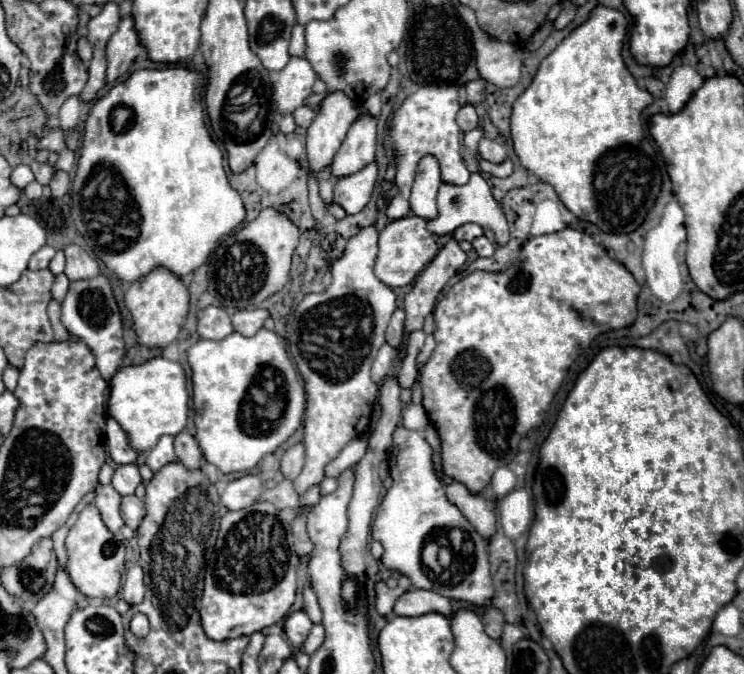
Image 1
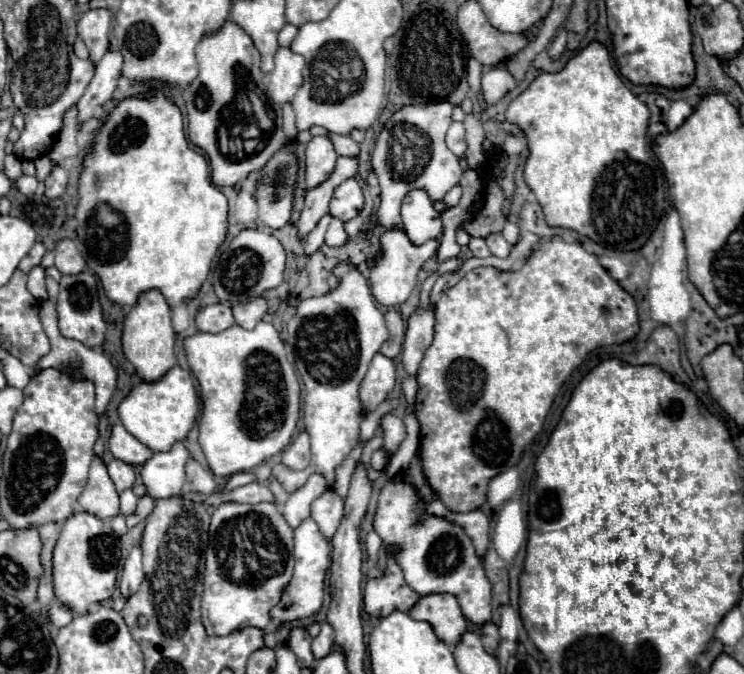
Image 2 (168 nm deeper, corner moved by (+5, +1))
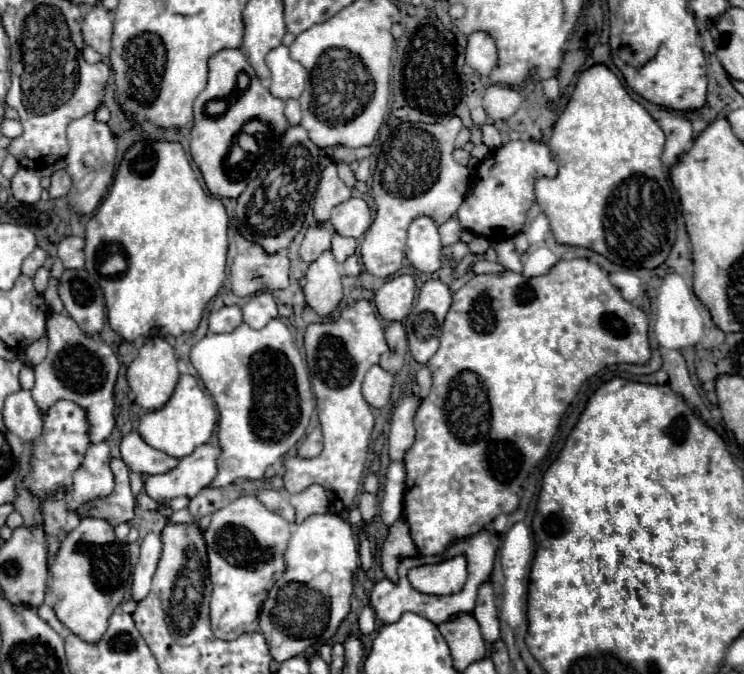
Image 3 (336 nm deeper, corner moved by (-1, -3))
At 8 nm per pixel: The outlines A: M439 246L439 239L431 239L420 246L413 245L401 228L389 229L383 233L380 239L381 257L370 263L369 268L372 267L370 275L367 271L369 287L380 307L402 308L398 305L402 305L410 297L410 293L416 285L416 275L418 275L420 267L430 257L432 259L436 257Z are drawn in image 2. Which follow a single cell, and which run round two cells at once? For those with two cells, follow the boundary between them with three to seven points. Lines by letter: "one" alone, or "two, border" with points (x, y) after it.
A: one

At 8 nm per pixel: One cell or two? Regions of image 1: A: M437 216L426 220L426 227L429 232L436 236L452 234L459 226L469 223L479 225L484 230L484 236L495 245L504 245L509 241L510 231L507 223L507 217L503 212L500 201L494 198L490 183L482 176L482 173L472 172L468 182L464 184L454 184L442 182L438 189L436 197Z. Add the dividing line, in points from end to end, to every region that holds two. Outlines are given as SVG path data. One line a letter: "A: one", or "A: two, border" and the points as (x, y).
A: one

